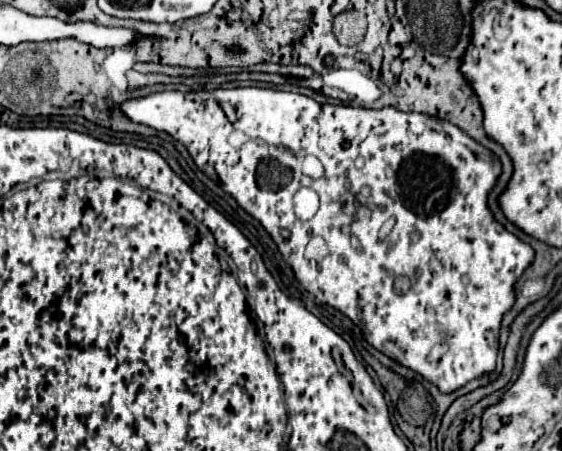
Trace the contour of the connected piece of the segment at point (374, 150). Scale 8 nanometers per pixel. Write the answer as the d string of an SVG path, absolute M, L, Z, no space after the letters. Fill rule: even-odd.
M234 88L234 90L200 90L200 92L178 92L178 90L164 90L164 92L156 92L156 94L148 94L144 98L134 98L134 100L126 100L120 104L120 112L130 118L132 122L138 124L146 124L154 130L162 130L168 132L174 140L178 140L180 144L186 146L186 150L190 152L192 160L196 162L196 166L202 170L206 168L206 164L210 164L224 188L224 192L228 192L250 216L254 216L264 230L272 236L272 240L276 242L280 254L284 256L284 260L290 264L290 268L294 270L298 282L310 292L314 294L316 302L320 304L328 304L332 308L336 308L338 312L346 314L354 324L362 324L364 322L364 338L370 346L374 346L378 352L386 354L388 358L396 360L398 364L418 372L424 380L436 384L440 388L440 392L454 392L458 388L462 388L464 384L468 384L474 378L480 378L482 374L490 374L496 370L496 356L498 356L498 338L500 338L500 324L502 318L508 310L512 310L514 302L516 302L516 292L514 292L514 284L520 280L522 272L534 262L534 250L532 246L528 246L526 242L522 242L520 238L516 238L514 234L510 234L490 212L488 208L488 194L490 190L496 186L498 176L502 174L502 164L498 160L498 156L494 152L490 152L488 148L484 148L482 144L478 144L476 140L472 140L464 130L460 130L458 126L454 126L452 122L428 116L428 114L416 114L416 112L400 112L396 108L382 108L382 110L368 110L368 108L354 108L354 106L334 106L334 104L320 104L312 98L302 94L294 94L294 92L286 92L283 90L274 90L272 88ZM314 154L318 156L318 160L324 164L324 176L320 180L310 180L308 176L302 174L300 170L300 162L308 156ZM302 186L310 186L318 192L320 196L320 208L316 212L316 216L308 222L302 222L294 216L294 208L292 208L292 196L296 192L296 188ZM388 218L396 218L396 224L392 228L392 232L378 242L376 234L378 228L388 220ZM364 230L364 238L366 240L358 240L358 236L354 236L356 232ZM312 236L322 236L328 242L328 250L330 254L322 260L306 260L304 258L304 248L308 244L308 240ZM446 340L448 342L448 352L442 354L438 360L430 358L430 350L434 344Z

